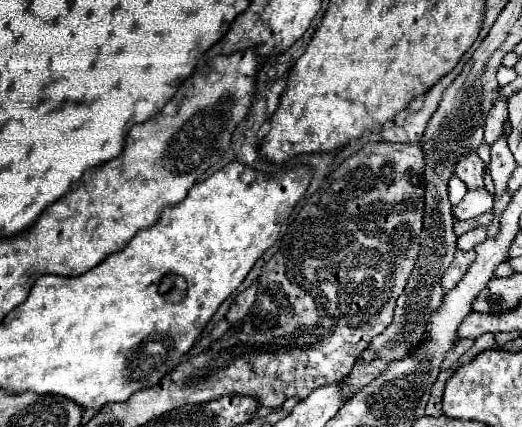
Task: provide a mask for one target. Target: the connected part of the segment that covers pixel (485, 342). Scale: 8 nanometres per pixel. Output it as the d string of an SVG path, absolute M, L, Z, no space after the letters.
M483 333L483 335L473 343L473 347L459 359L459 363L465 365L465 363L473 361L481 351L485 351L485 349L493 349L493 347L495 347L495 339L493 339L493 335L491 335L491 333Z

